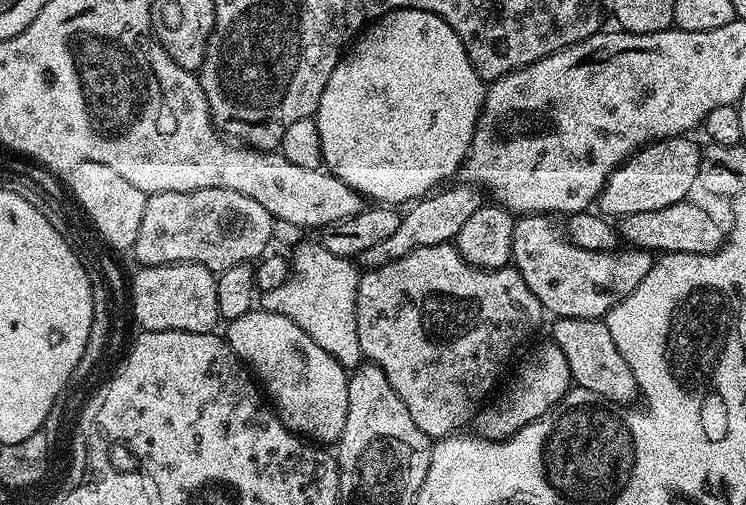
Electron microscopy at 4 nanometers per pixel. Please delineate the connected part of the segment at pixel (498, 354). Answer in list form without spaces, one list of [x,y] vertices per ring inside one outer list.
[[[455,243],[439,244],[438,246],[422,246],[394,262],[386,262],[386,266],[367,269],[360,277],[358,294],[356,295],[356,334],[355,343],[360,343],[360,352],[365,361],[379,366],[386,374],[390,386],[394,386],[394,394],[402,398],[406,410],[410,410],[410,418],[418,425],[422,434],[439,438],[448,436],[451,432],[459,430],[463,424],[471,425],[474,417],[480,409],[485,407],[486,401],[493,395],[492,387],[500,376],[500,371],[512,360],[512,355],[531,338],[540,324],[540,319],[545,319],[546,313],[543,306],[534,298],[534,290],[526,286],[526,278],[514,266],[502,268],[471,268],[465,260],[460,257]]]

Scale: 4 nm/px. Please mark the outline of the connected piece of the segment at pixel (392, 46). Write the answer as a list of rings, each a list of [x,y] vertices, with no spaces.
[[[394,8],[341,55],[326,90],[322,90],[314,119],[321,139],[323,167],[361,196],[384,206],[400,206],[403,200],[412,202],[427,196],[461,171],[485,91],[486,82],[474,70],[462,38],[443,18],[426,10]]]

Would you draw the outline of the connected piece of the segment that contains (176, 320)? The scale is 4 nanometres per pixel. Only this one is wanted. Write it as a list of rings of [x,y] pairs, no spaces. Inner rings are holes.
[[[163,264],[135,269],[132,276],[132,312],[145,332],[210,332],[221,323],[218,314],[217,273],[201,264]]]

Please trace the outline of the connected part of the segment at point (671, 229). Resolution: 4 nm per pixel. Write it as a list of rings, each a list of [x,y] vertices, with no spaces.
[[[686,199],[663,210],[645,210],[643,214],[619,217],[619,239],[625,245],[643,248],[653,254],[710,254],[718,251],[726,239],[725,229],[720,229],[719,222],[702,205],[692,203],[691,199]]]

